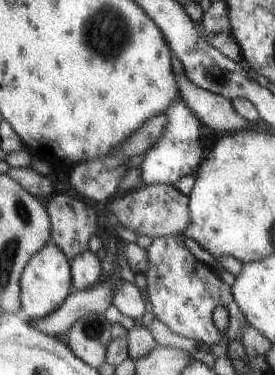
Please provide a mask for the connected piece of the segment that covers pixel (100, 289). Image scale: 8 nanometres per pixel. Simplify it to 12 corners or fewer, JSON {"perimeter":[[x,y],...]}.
{"perimeter":[[107,278],[72,289],[48,317],[30,325],[63,338],[79,317],[104,314],[114,285]]}

